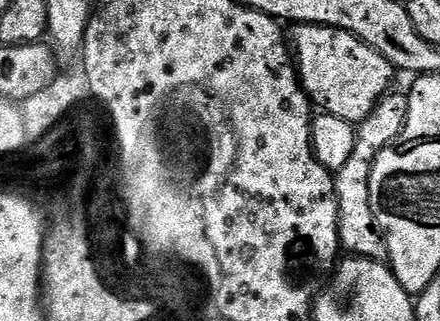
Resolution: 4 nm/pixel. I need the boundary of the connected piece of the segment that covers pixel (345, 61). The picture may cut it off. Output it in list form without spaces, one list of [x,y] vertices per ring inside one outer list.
[[[306,23],[295,28],[296,32],[291,32],[290,43],[294,48],[294,59],[298,64],[298,70],[300,73],[300,81],[304,84],[304,90],[307,91],[309,98],[317,108],[323,109],[329,115],[337,115],[346,120],[346,122],[353,125],[360,125],[362,122],[374,113],[375,107],[379,105],[380,100],[389,92],[393,90],[392,86],[392,74],[394,74],[394,68],[392,62],[390,62],[382,53],[378,53],[373,49],[369,43],[363,43],[361,39],[356,35],[352,35],[349,31],[341,31],[339,27],[321,27],[318,23]]]

